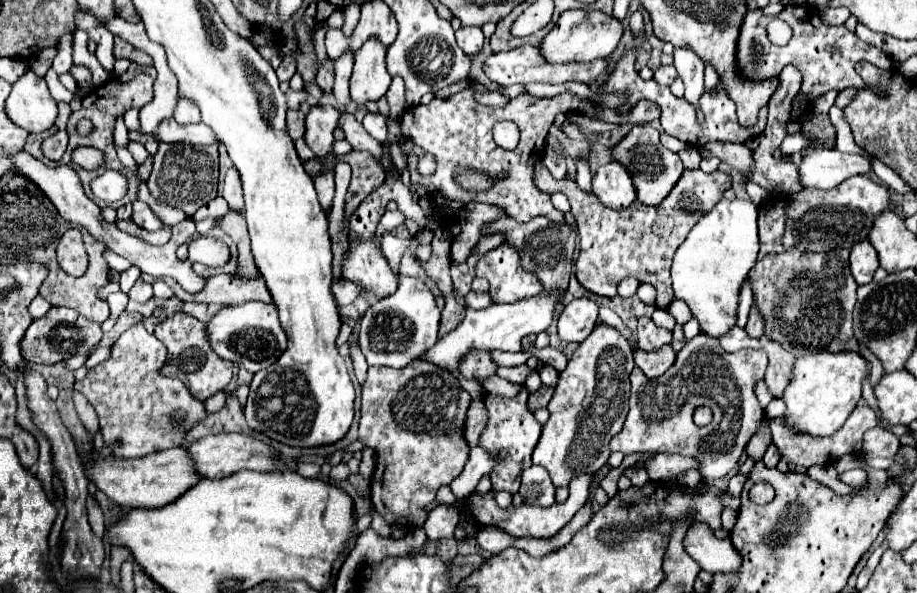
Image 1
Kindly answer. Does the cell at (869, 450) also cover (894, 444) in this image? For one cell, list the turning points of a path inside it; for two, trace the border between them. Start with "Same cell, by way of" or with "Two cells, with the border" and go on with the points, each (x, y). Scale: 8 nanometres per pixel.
Same cell, by way of (894, 440)

